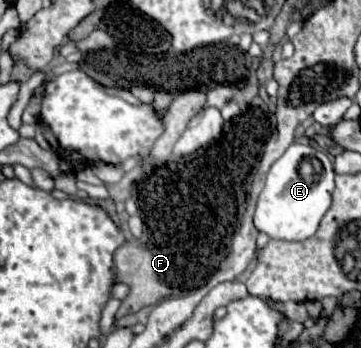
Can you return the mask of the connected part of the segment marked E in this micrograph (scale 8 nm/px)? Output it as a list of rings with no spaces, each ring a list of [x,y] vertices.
[[[293,143],[269,169],[265,187],[257,197],[257,207],[253,213],[257,231],[267,233],[271,239],[283,241],[305,241],[313,237],[323,215],[331,207],[331,193],[335,189],[333,177],[333,163],[325,151],[317,151],[315,147],[303,143]]]

